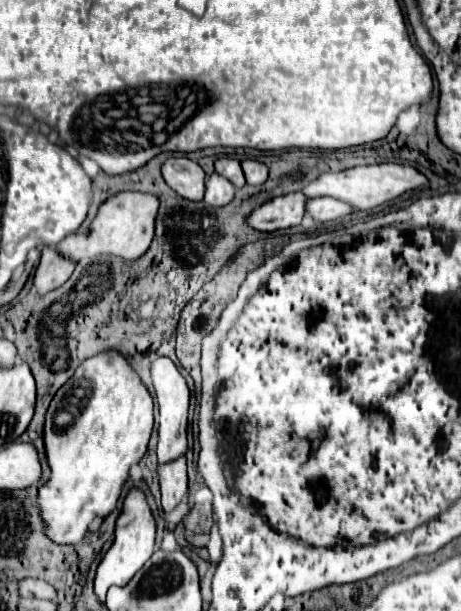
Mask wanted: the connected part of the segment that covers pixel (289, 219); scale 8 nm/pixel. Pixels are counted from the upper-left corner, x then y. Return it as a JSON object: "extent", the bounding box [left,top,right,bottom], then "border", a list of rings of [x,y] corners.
{"extent":[249,192,309,232],"border":[[[303,192],[279,196],[263,206],[259,206],[257,210],[253,210],[253,214],[249,216],[249,224],[261,232],[273,232],[279,228],[299,226],[303,220],[303,214],[305,214],[307,200],[309,198],[305,198]]]}

